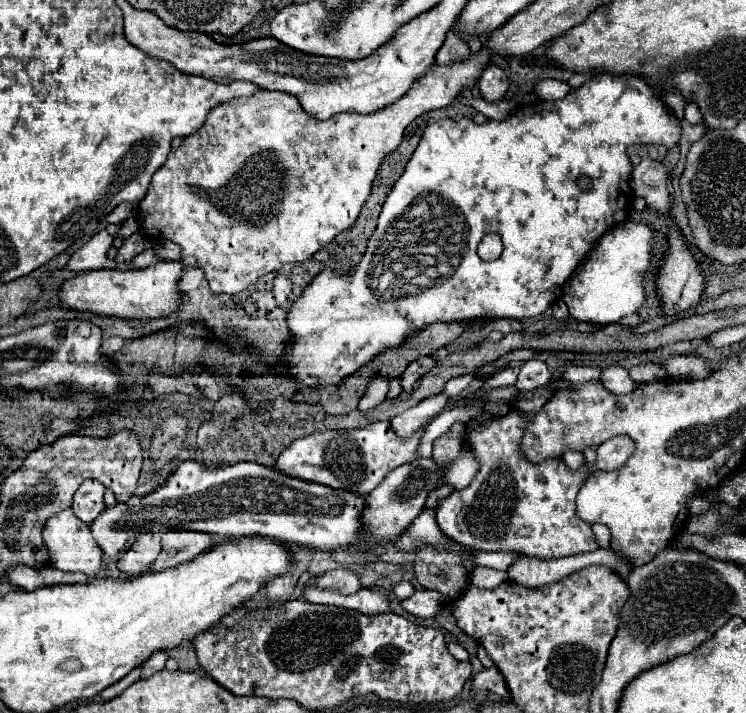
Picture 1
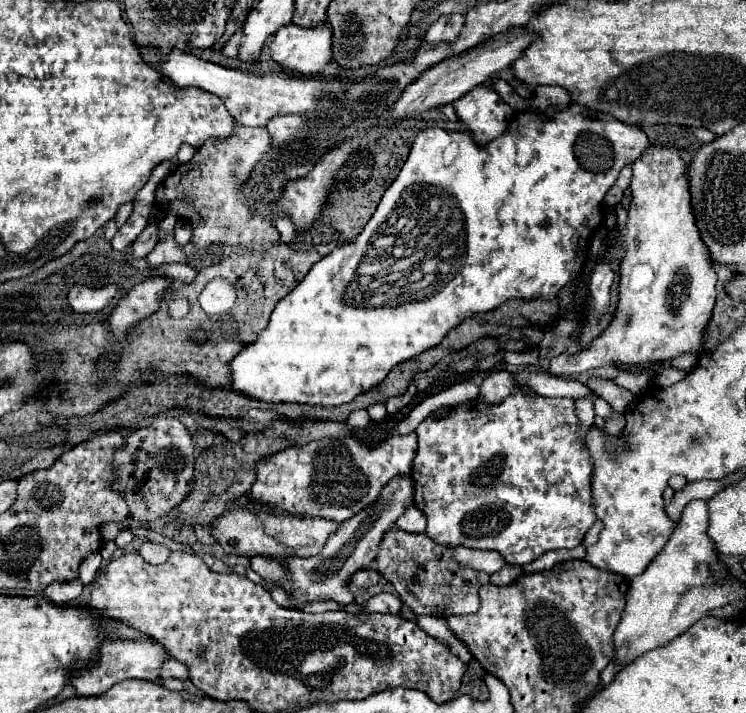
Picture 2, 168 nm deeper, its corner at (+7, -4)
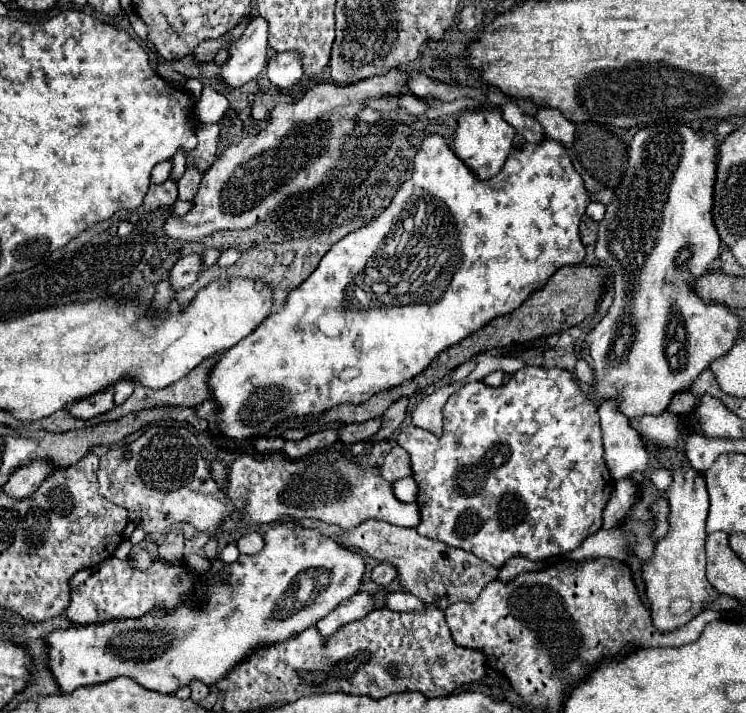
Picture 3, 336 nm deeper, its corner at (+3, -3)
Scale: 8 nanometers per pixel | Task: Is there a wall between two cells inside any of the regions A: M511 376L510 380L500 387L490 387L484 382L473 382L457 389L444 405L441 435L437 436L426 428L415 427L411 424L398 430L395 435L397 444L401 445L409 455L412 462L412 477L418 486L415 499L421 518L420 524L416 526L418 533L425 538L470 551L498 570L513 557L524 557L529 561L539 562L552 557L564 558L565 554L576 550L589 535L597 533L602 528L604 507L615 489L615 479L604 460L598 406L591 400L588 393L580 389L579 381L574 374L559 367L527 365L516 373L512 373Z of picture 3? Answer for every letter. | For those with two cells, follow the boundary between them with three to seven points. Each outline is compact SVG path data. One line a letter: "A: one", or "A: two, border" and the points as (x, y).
A: one

